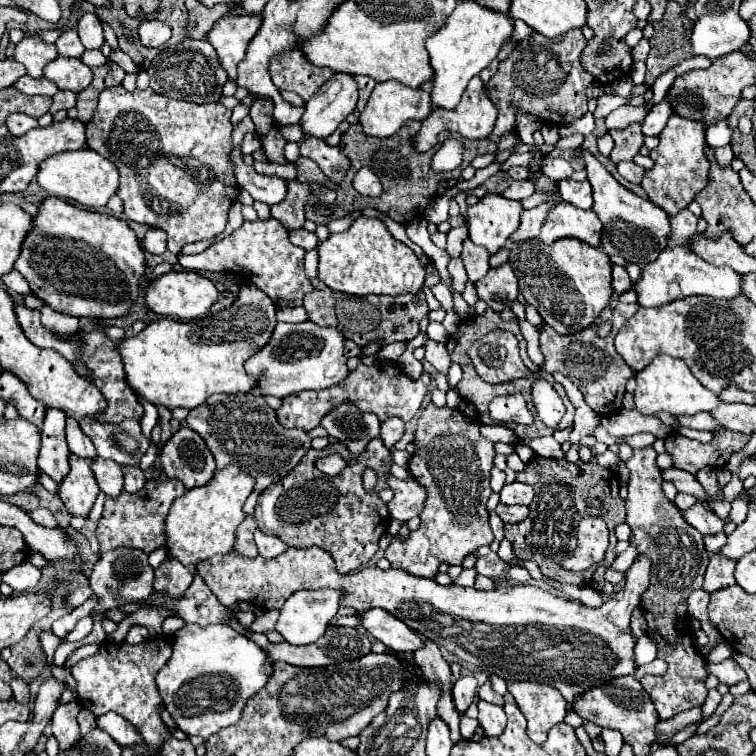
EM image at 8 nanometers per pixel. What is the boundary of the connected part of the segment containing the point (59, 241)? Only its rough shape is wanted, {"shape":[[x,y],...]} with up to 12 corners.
{"shape":[[46,198],[14,268],[68,316],[126,316],[146,258],[120,218]]}

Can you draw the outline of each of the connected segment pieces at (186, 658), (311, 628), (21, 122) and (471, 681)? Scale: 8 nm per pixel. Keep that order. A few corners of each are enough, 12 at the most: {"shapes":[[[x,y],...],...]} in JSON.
{"shapes":[[[186,624],[164,706],[208,740],[240,720],[272,660],[230,626]],[[300,590],[276,630],[312,644],[338,612],[338,590]],[[26,114],[6,118],[10,134],[24,136],[38,126],[38,120]],[[460,678],[452,688],[460,714],[476,698],[476,678]]]}

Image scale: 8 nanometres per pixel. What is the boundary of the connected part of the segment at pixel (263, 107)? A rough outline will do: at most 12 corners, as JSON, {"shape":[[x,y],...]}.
{"shape":[[258,98],[250,108],[256,134],[262,138],[274,124],[274,104]]}

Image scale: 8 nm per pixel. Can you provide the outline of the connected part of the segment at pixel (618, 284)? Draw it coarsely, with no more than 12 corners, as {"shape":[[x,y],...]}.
{"shape":[[612,266],[612,286],[616,294],[632,288],[624,266]]}

